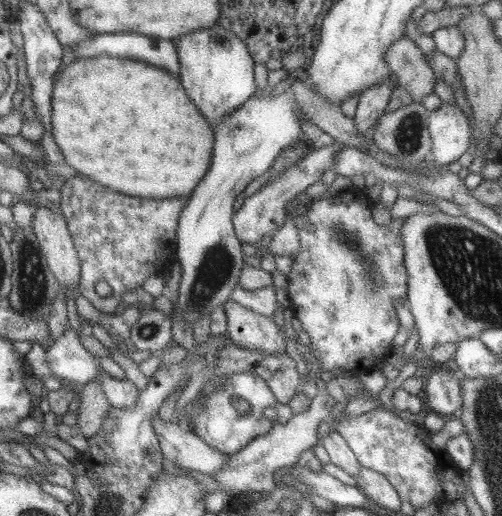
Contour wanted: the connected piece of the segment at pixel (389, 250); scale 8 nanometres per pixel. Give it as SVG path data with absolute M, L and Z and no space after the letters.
M345 191L337 203L324 205L324 203L314 202L308 207L306 214L298 216L295 219L295 226L298 228L300 238L300 249L299 253L291 256L291 271L287 275L288 285L284 289L287 291L293 315L298 318L302 330L304 330L309 337L310 346L308 350L310 355L320 364L320 369L324 374L327 374L337 367L348 372L357 372L359 365L361 366L363 362L368 364L370 361L372 361L371 367L373 368L374 360L386 355L386 351L390 349L392 339L394 339L395 333L400 326L392 304L396 300L402 301L401 297L405 296L406 288L408 288L408 276L406 276L406 270L404 270L403 245L399 230L404 219L391 220L387 226L378 226L373 222L371 217L372 207L368 207L368 205L358 205L358 203L352 205L352 203L354 203L354 197L352 197L348 191Z

